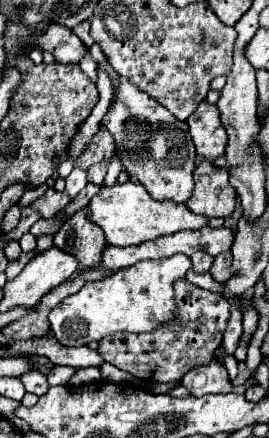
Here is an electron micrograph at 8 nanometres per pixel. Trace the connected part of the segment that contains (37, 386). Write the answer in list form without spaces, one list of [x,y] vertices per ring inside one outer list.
[[[32,369],[32,371],[24,373],[20,379],[22,379],[22,383],[24,383],[24,387],[26,387],[28,393],[40,395],[40,393],[46,393],[46,389],[48,389],[46,375],[40,373],[40,371],[34,371],[34,369]]]

